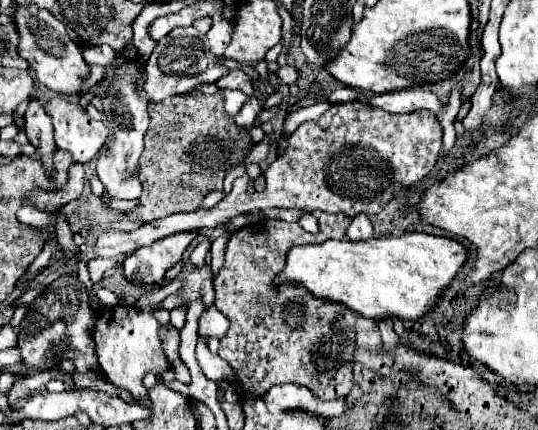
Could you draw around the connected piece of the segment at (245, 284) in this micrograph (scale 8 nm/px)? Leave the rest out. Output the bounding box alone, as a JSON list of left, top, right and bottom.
[215,213,359,399]

